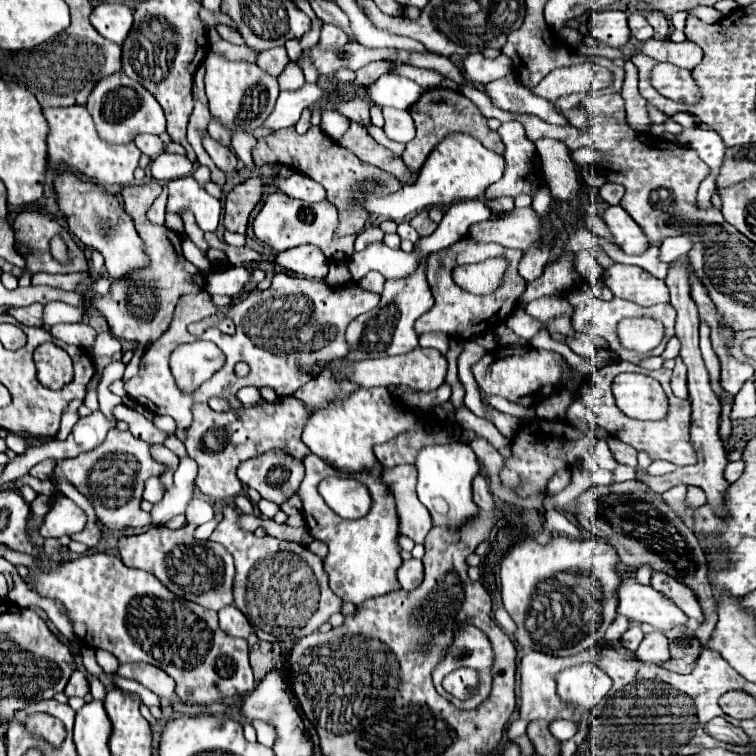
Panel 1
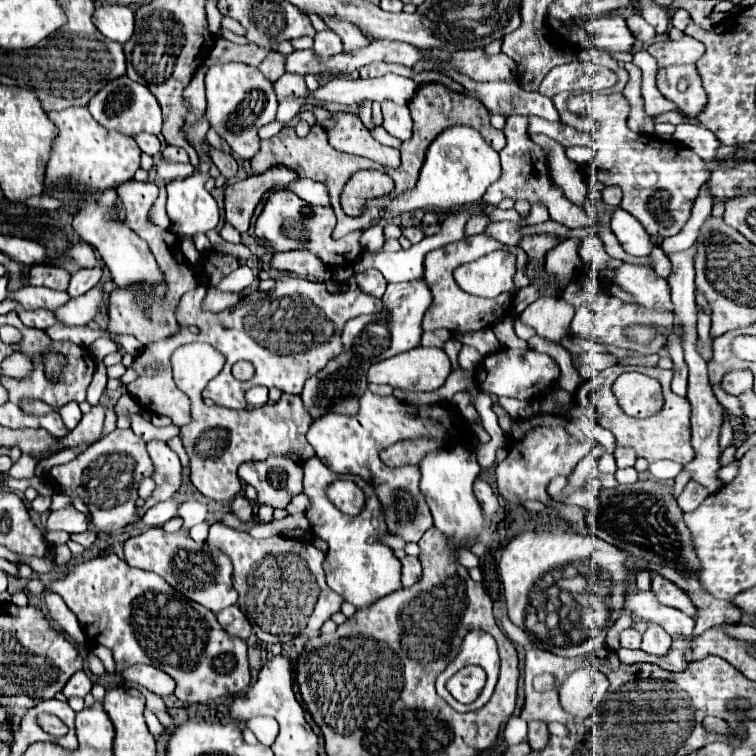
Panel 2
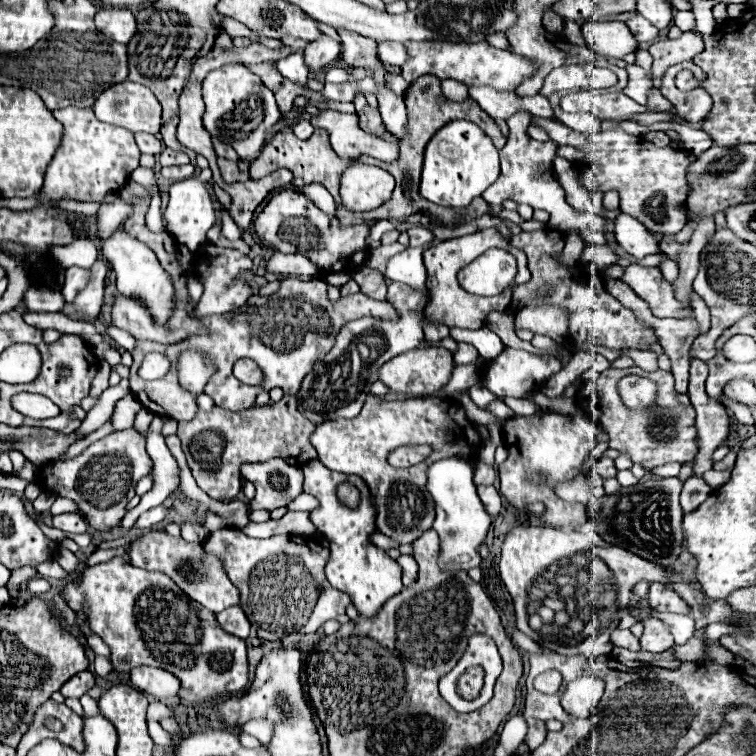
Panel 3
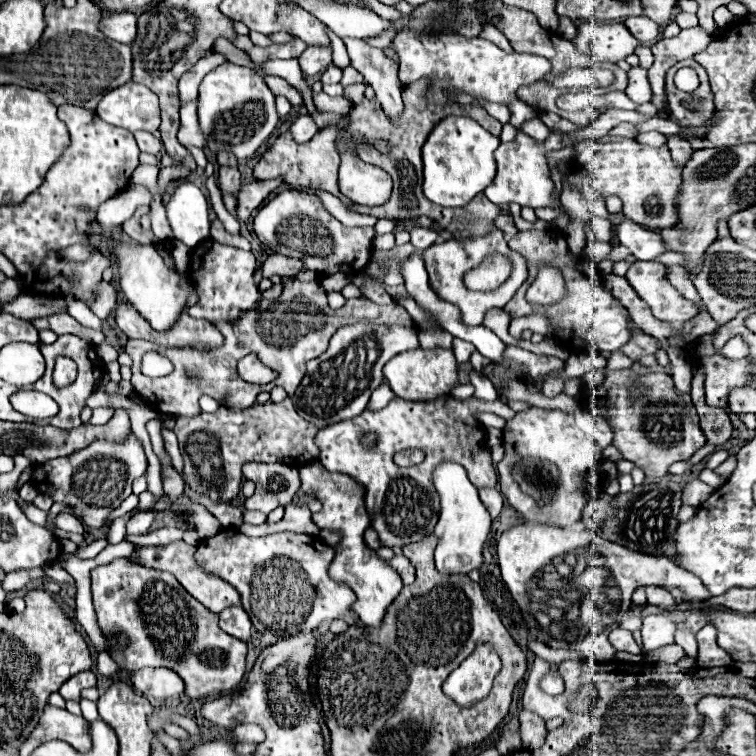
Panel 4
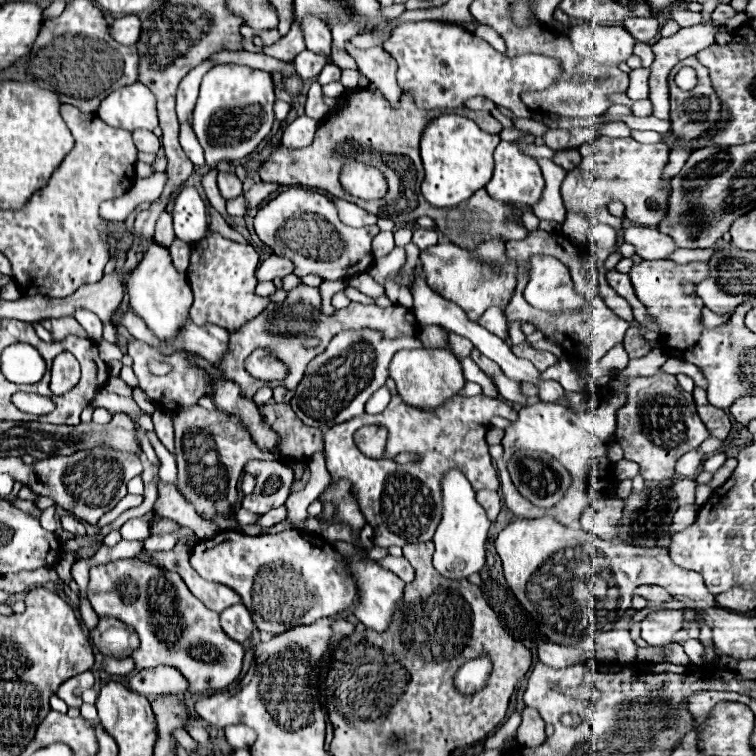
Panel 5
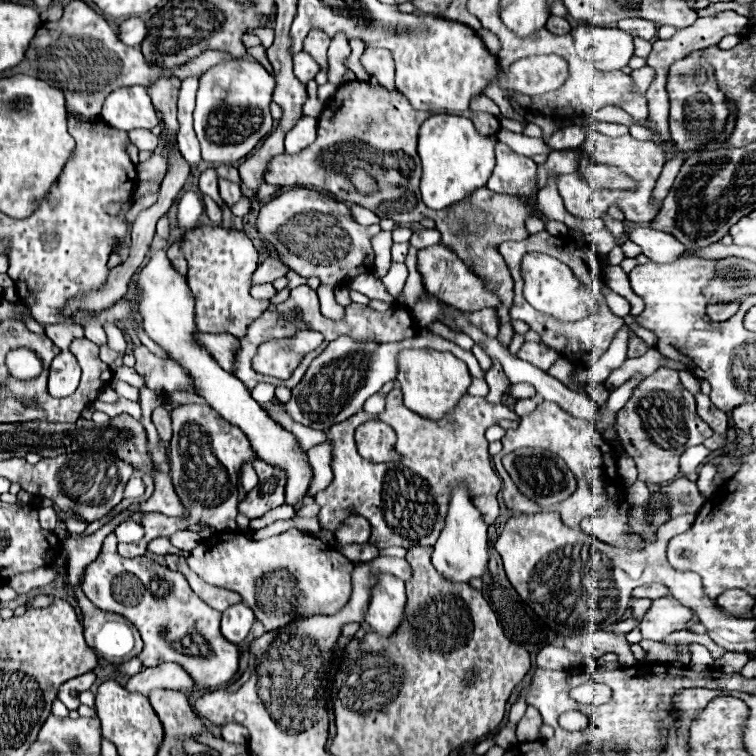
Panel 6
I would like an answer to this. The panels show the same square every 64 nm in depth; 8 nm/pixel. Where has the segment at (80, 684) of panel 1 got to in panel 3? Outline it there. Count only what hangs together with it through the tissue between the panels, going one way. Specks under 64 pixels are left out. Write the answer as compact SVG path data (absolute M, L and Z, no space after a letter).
M80 672L76 676L72 676L62 688L60 688L60 694L64 698L80 698L86 694L86 690L90 690L92 686L96 684L96 676L92 672Z

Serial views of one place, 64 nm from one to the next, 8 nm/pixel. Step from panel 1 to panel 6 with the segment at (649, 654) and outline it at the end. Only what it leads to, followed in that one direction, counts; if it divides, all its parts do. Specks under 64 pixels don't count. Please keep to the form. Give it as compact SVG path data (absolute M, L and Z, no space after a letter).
M666 594L664 598L654 600L652 608L640 622L640 630L646 640L658 642L670 632L684 630L686 628L684 624L688 624L692 618L694 618L692 608L680 604L672 594Z

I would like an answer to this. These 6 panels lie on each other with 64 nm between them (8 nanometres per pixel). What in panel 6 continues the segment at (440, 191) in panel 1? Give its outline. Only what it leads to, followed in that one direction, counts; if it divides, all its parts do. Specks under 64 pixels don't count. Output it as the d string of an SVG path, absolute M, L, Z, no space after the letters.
M438 114L424 122L418 134L418 154L422 160L422 200L432 210L448 208L484 188L494 170L496 136L480 136L472 120L464 116Z

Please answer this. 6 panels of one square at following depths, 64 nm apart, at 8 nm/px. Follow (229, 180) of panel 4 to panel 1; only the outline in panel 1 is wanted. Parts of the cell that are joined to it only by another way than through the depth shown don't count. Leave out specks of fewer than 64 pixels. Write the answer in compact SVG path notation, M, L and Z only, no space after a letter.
M204 134L202 144L204 144L206 152L210 154L210 158L214 160L214 164L216 164L222 172L226 172L226 174L228 174L228 172L234 172L234 170L236 170L238 160L236 160L236 156L234 156L234 152L232 152L232 150L228 150L226 146L222 146L222 144L214 142L212 138L208 138L208 134Z

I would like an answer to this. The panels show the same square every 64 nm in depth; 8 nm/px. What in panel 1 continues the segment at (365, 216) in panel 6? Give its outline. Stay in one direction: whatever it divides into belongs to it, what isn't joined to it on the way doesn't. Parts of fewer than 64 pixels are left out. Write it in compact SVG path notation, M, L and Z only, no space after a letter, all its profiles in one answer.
M294 174L290 178L276 178L274 184L278 190L286 192L288 196L292 196L296 200L304 200L304 202L312 202L312 204L326 200L324 186L302 174Z

